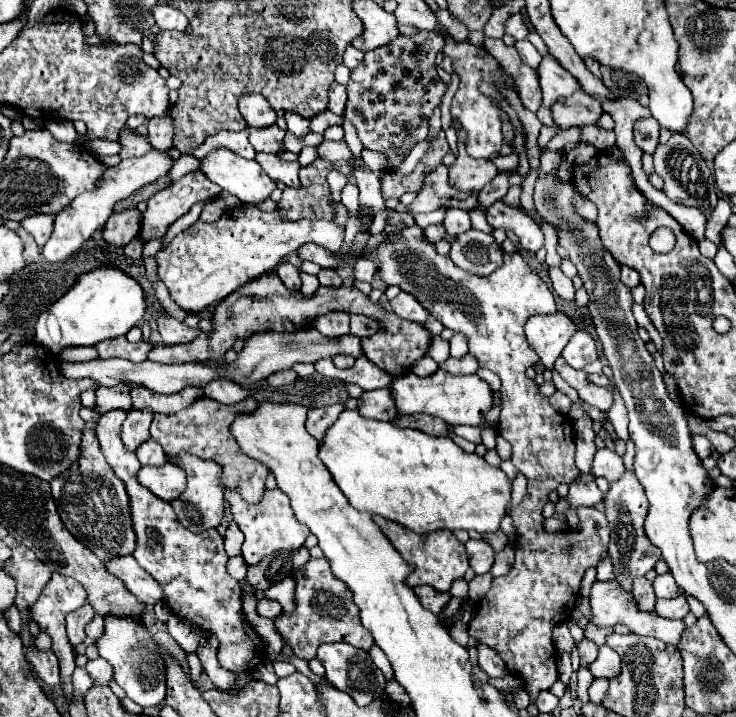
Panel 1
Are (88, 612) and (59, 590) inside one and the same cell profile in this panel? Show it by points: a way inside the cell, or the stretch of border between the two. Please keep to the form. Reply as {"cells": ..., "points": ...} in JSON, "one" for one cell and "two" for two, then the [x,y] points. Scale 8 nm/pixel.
{"cells":"two","points":[[74,647],[67,636],[66,617],[69,612],[77,611],[81,606],[88,603]]}

